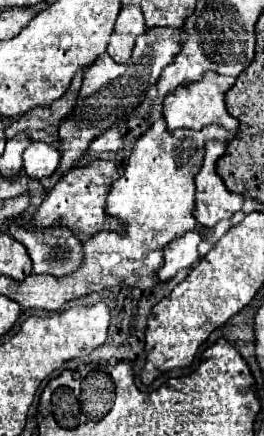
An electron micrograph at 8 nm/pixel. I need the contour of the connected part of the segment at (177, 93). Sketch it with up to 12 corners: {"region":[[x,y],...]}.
{"region":[[205,72],[163,100],[169,130],[219,124],[237,132],[225,110],[235,78]]}

